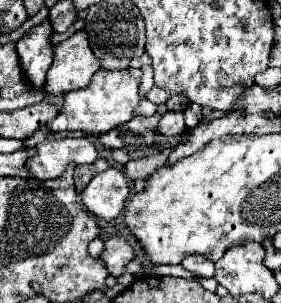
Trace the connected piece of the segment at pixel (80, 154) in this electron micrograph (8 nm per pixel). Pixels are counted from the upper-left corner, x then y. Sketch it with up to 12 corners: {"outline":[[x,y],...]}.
{"outline":[[89,138],[45,140],[27,160],[33,178],[59,178],[69,162],[93,164]]}

